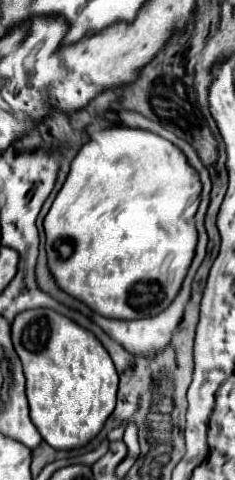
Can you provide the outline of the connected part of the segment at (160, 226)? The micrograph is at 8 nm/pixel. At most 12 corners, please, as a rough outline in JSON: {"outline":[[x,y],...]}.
{"outline":[[143,128],[89,138],[45,216],[57,284],[157,316],[201,180]]}

